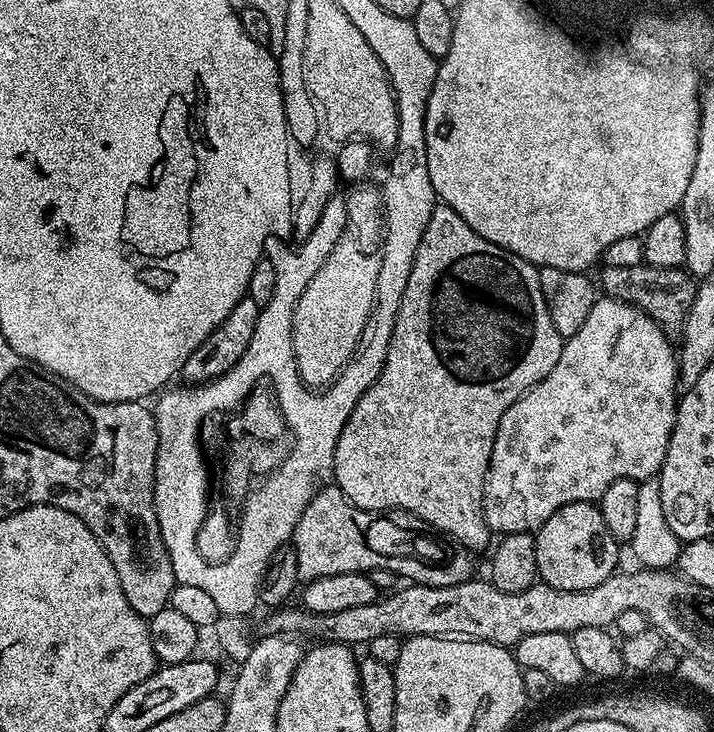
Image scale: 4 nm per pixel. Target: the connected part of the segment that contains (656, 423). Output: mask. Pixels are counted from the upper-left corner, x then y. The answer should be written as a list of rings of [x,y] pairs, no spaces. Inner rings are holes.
[[[596,299],[578,334],[565,339],[564,349],[554,370],[550,370],[550,374],[546,374],[546,378],[542,378],[542,382],[535,384],[525,396],[518,398],[518,402],[514,402],[514,406],[510,406],[506,414],[502,414],[502,422],[498,422],[498,434],[494,438],[494,450],[488,463],[488,476],[484,480],[484,517],[489,529],[496,534],[535,533],[536,529],[544,525],[546,518],[550,518],[550,514],[554,514],[562,506],[599,501],[606,486],[610,486],[610,482],[618,478],[630,478],[637,482],[653,479],[666,458],[670,434],[676,421],[677,403],[678,356],[674,351],[673,341],[650,319],[647,312],[638,310],[632,304],[624,304],[620,300]]]

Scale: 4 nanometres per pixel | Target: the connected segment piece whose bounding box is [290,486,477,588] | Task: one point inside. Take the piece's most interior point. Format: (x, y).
(333, 536)

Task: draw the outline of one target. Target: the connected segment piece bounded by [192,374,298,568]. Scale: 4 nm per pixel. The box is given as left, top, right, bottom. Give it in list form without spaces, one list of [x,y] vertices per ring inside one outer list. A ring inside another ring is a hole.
[[[268,374],[256,376],[246,394],[228,408],[208,410],[196,428],[198,466],[204,472],[204,508],[194,530],[194,550],[206,566],[224,566],[238,550],[248,502],[266,488],[266,484],[286,468],[286,462],[298,452],[298,440],[292,426],[284,420],[284,406],[272,392]]]

